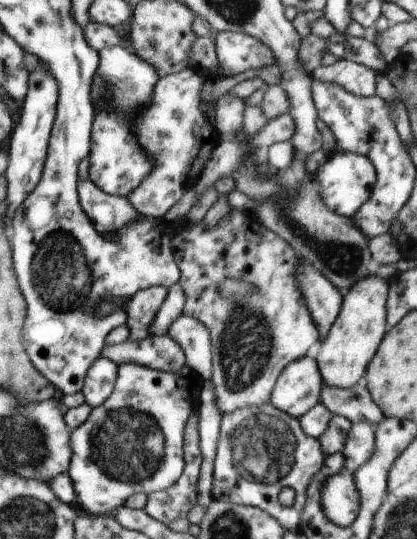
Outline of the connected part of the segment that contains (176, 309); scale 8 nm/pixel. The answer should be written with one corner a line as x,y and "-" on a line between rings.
175,283
167,289
167,297
161,303
161,307
157,309
157,313
149,325
149,335
153,335
153,337
167,335
171,323
183,315
183,305
185,305
185,293
183,293
181,285

